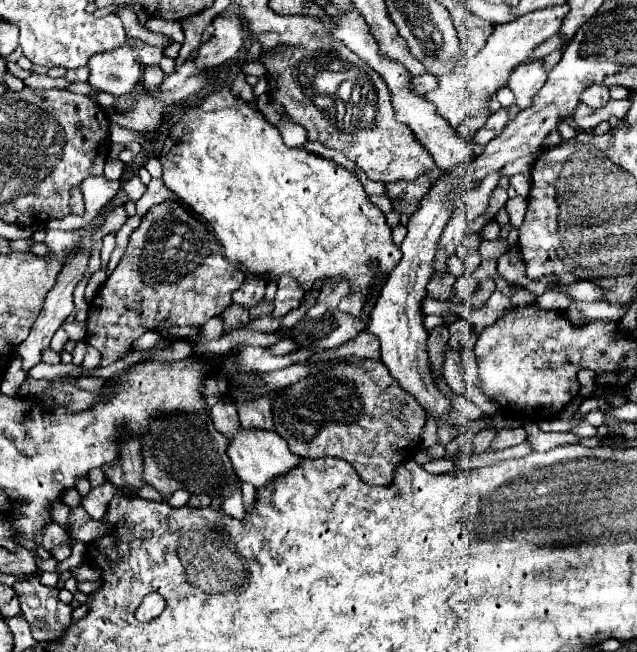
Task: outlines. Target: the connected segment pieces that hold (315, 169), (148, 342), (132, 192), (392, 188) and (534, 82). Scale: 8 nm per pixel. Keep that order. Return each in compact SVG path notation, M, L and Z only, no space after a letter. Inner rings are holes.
M230 86L210 94L194 110L190 108L182 120L170 128L158 158L162 162L166 188L196 214L206 218L226 258L242 264L244 272L266 276L266 280L292 274L304 290L310 290L316 280L330 280L334 276L350 278L352 292L350 298L340 302L340 310L360 316L374 282L374 274L368 266L370 260L378 260L380 270L390 272L402 256L400 248L392 242L384 214L368 200L368 194L354 174L304 148L288 148L282 142L280 130L270 124L258 108L238 98Z
M146 332L146 336L142 336L140 340L136 340L134 344L132 344L132 348L126 352L126 356L128 354L132 354L132 352L136 352L136 350L148 350L148 348L154 348L156 346L156 342L158 342L158 334L156 332Z
M134 176L134 178L130 178L128 182L124 182L124 190L126 190L126 194L128 194L132 200L136 200L136 198L140 198L140 196L146 192L146 186L140 182L138 176Z
M422 174L422 176L418 176L414 182L398 180L398 182L388 184L388 192L386 192L386 194L390 196L390 200L392 200L392 204L394 204L394 210L396 210L398 214L404 212L404 214L410 216L410 214L418 208L422 196L424 196L426 192L430 192L430 188L432 188L430 176Z
M544 58L538 60L530 60L530 62L522 62L518 64L518 68L514 68L508 86L516 96L516 106L518 108L528 108L532 104L532 100L538 96L540 88L546 82L546 66L544 66Z

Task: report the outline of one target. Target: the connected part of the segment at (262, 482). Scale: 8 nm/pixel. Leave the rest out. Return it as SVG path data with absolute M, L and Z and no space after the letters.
M242 430L230 440L230 460L234 464L234 470L238 474L238 478L242 482L252 484L256 490L260 490L262 486L270 486L276 478L284 476L286 472L290 472L290 468L294 470L302 458L294 456L286 444L286 440L282 440L276 432L262 432L262 430Z

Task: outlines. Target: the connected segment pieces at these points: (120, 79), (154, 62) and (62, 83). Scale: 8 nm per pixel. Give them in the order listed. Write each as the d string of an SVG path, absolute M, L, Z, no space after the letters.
M130 40L122 48L116 48L114 52L100 52L98 56L92 56L88 66L88 84L112 96L132 92L136 84L130 84L130 78L136 80L140 76L140 64L134 58Z
M146 44L146 46L142 48L140 56L142 56L142 64L144 64L144 66L158 66L160 60L162 60L162 48L158 48L158 46L148 46L148 44Z
M32 74L26 78L26 86L32 90L50 90L50 88L66 90L70 82L66 78L50 78L46 74Z

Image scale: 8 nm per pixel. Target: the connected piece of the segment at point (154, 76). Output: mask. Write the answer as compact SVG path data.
M146 68L142 76L142 86L146 92L152 92L158 88L158 84L162 84L162 80L164 80L164 74L160 68Z

